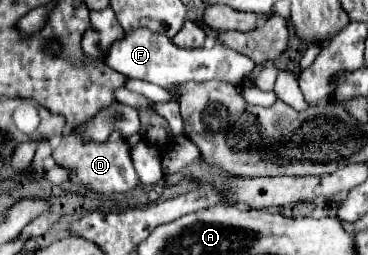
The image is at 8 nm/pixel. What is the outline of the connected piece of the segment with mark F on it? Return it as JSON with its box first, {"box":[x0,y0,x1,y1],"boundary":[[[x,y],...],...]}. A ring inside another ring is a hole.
{"box":[104,29,256,89],"boundary":[[[136,29],[136,31],[126,33],[126,37],[122,41],[118,41],[110,47],[104,63],[130,79],[150,81],[164,89],[174,89],[174,87],[180,87],[190,81],[194,81],[194,83],[222,81],[222,83],[232,83],[238,87],[256,67],[252,63],[252,59],[232,51],[230,47],[224,47],[224,43],[216,43],[210,49],[206,49],[206,47],[182,49],[182,47],[176,47],[166,35],[154,33],[150,29]]]}

